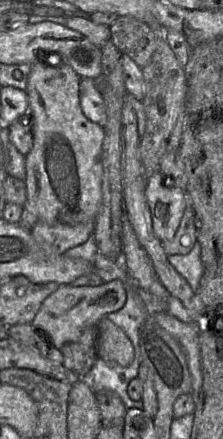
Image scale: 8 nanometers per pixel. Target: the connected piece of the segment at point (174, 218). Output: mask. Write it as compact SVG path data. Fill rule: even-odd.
M158 171L148 178L145 197L155 235L161 242L171 240L188 204L186 190L165 185L164 177Z

